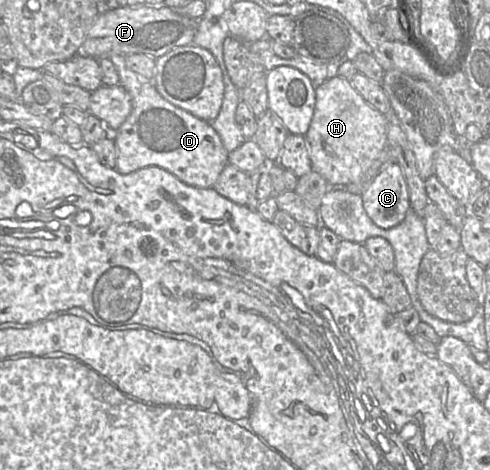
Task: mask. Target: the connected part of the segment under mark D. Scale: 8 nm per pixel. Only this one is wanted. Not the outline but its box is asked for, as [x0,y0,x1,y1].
[110,54,229,188]

